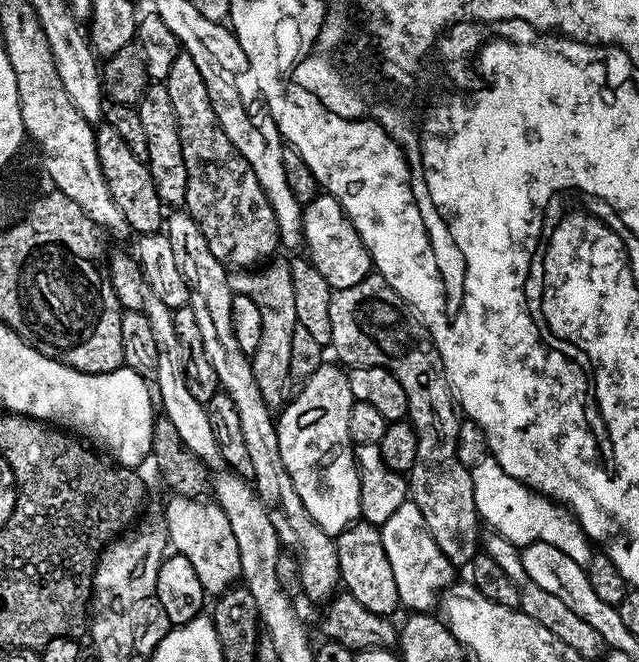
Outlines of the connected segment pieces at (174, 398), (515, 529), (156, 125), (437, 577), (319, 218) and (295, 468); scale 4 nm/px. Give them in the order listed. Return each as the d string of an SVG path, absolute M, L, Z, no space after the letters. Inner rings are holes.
M149 295L143 312L148 316L150 330L154 334L154 342L158 342L158 370L154 377L154 388L158 393L159 403L160 400L164 403L163 415L168 416L170 422L174 424L175 429L178 430L178 437L185 447L196 454L209 469L214 470L216 467L219 469L224 464L224 459L218 450L214 430L210 426L207 407L199 404L192 391L188 389L189 378L186 371L186 359L184 360L185 349L174 330L173 309L167 308L158 297Z
M484 457L471 467L472 485L474 486L475 506L481 519L499 536L506 537L516 546L523 548L527 544L546 543L554 545L556 549L564 550L564 532L546 518L553 516L559 505L548 497L524 487L519 481L510 478L495 459Z
M149 83L139 104L135 105L135 110L141 116L143 132L146 134L147 150L149 150L146 163L154 178L158 198L169 209L179 209L186 198L186 158L182 158L178 118L174 114L174 102L170 102L170 90L167 83Z
M405 502L398 510L394 510L394 514L390 514L390 518L380 528L380 537L386 550L386 558L390 558L390 570L394 570L394 582L400 595L400 604L408 607L408 610L428 612L431 604L433 607L437 594L449 583L448 575L454 572L454 565L437 548L434 538L424 525L422 510L418 510L418 506L414 503Z
M317 194L309 204L303 205L303 210L303 247L308 248L307 259L333 290L358 286L358 282L362 282L373 271L372 257L336 197Z
M327 366L317 368L307 380L303 381L301 388L304 389L301 392L299 389L284 405L276 420L276 433L283 465L291 474L307 512L314 517L316 524L320 525L321 533L329 532L329 537L332 538L339 536L360 516L360 474L356 467L354 445L349 438L350 410L354 403L352 385L349 377L343 376L339 372L341 369L336 368Z

